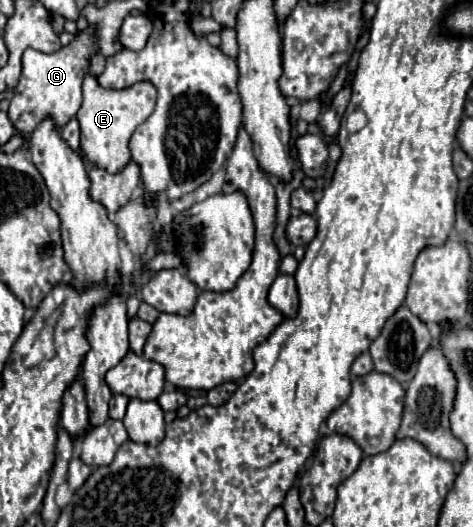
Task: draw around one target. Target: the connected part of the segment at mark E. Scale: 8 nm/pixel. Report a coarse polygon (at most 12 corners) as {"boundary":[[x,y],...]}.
{"boundary":[[86,75],[80,149],[118,173],[130,135],[154,111],[140,81],[114,91]]}

